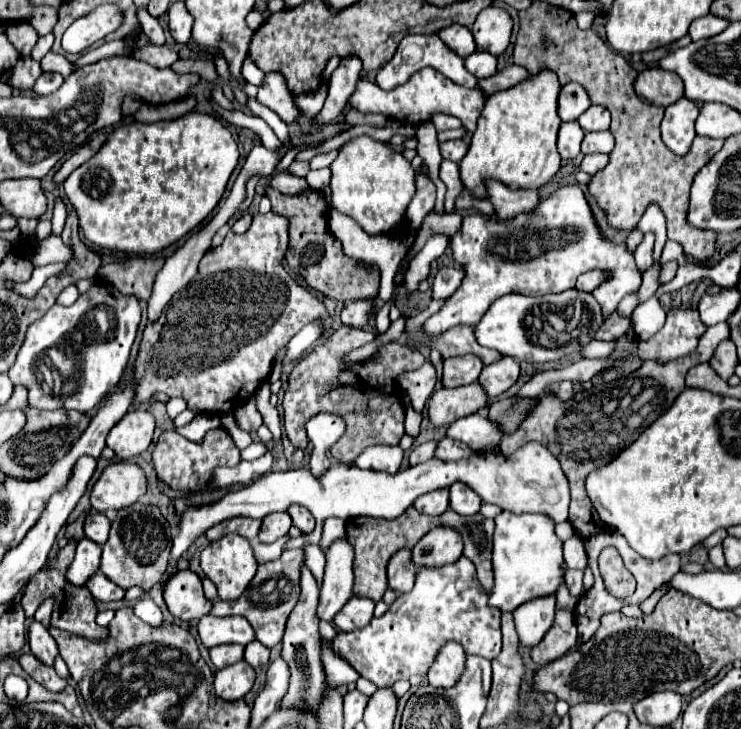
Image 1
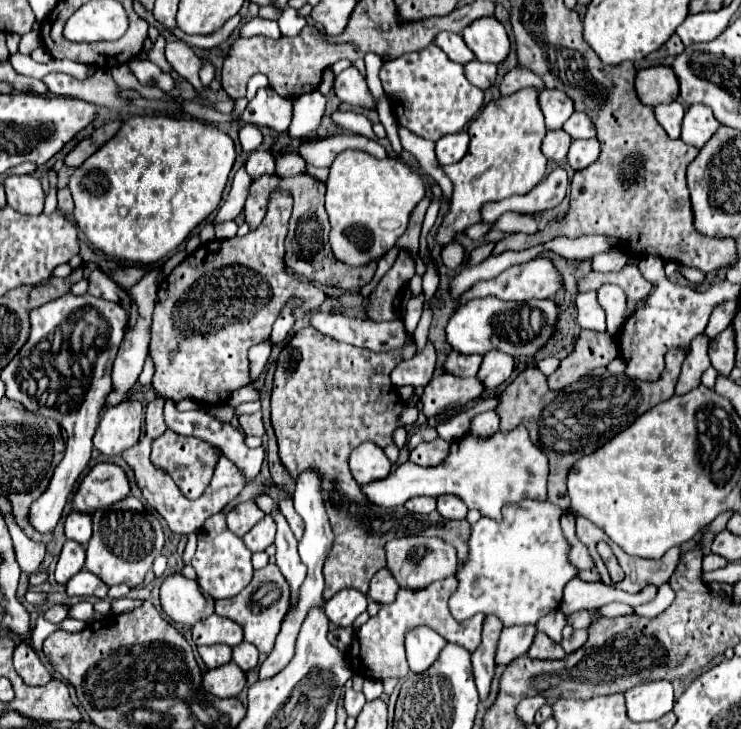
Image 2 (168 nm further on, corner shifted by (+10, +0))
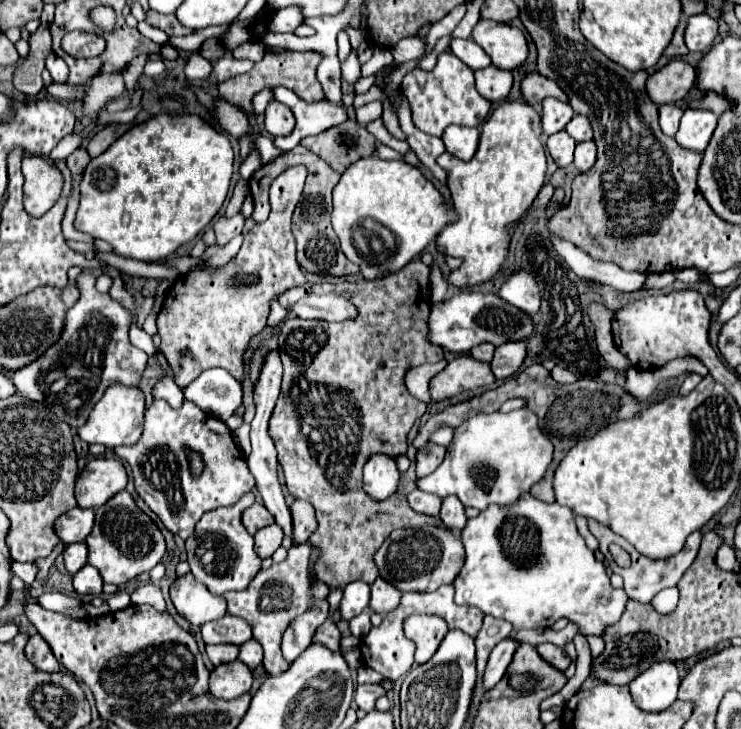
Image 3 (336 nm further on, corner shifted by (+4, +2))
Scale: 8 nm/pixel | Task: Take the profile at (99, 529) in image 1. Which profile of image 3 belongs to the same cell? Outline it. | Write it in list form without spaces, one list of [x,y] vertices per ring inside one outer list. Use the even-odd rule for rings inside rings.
[[[71,508],[69,512],[65,512],[65,516],[59,516],[59,520],[55,520],[55,534],[63,544],[85,542],[91,528],[93,528],[93,510]]]

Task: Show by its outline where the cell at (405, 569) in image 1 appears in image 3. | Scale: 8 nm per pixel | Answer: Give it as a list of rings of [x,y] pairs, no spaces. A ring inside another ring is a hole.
[[[377,578],[373,584],[371,584],[371,602],[369,602],[369,608],[377,614],[387,614],[391,612],[401,600],[401,592],[387,584],[383,578]]]

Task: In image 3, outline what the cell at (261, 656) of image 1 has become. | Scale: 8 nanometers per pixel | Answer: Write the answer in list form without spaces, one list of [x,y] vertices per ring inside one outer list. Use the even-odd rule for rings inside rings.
[[[257,640],[245,642],[239,650],[241,650],[241,652],[239,652],[239,660],[241,660],[243,664],[247,664],[249,668],[255,670],[255,668],[263,662],[263,648],[261,648],[261,644],[259,644]]]

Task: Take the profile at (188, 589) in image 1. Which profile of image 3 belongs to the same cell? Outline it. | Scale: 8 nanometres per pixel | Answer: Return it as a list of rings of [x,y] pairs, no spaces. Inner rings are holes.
[[[185,574],[177,578],[169,590],[177,612],[195,626],[219,620],[227,614],[227,604],[223,596],[215,596],[205,584],[195,580],[195,576]]]

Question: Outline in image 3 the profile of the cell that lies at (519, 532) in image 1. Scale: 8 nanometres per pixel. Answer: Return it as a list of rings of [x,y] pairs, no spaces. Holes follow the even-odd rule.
[[[523,494],[511,506],[491,506],[491,508],[479,512],[479,516],[467,520],[465,528],[461,530],[461,542],[465,548],[465,564],[453,582],[455,602],[467,604],[467,606],[477,606],[485,614],[491,614],[495,618],[503,618],[503,620],[511,622],[515,626],[515,630],[549,628],[559,618],[567,618],[569,622],[579,626],[579,634],[603,636],[607,626],[619,622],[619,618],[625,610],[625,604],[629,600],[625,590],[615,590],[611,586],[603,562],[599,562],[593,556],[593,552],[585,546],[585,540],[577,532],[573,512],[567,506],[561,506],[557,502],[547,504],[547,502],[533,498],[531,494]],[[507,516],[509,518],[525,518],[527,526],[529,526],[529,536],[531,536],[531,532],[539,532],[539,542],[533,548],[531,564],[529,564],[529,552],[527,552],[527,566],[525,568],[513,564],[501,548],[499,530],[501,530]]]

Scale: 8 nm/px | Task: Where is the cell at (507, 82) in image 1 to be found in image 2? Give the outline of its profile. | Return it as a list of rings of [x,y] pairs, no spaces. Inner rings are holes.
[[[517,66],[517,68],[513,68],[513,70],[509,70],[505,76],[503,76],[503,80],[501,80],[501,84],[499,84],[499,92],[501,92],[501,96],[509,96],[509,94],[513,94],[513,92],[517,92],[517,90],[521,90],[521,88],[539,88],[539,90],[543,90],[545,86],[541,84],[541,78],[537,76],[537,74],[533,74],[531,70],[527,70],[527,68],[521,68],[521,66]]]

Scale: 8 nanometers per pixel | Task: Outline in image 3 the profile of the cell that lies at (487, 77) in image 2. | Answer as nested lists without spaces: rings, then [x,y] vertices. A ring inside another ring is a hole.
[[[497,66],[481,68],[475,72],[477,80],[477,90],[481,92],[483,98],[489,102],[501,102],[509,96],[511,86],[513,86],[513,76],[509,70],[501,70]]]

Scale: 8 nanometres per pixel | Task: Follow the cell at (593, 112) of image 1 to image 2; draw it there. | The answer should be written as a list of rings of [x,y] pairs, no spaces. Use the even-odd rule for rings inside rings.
[[[575,112],[563,126],[563,130],[571,136],[571,138],[595,138],[597,130],[593,126],[593,120],[587,114]]]

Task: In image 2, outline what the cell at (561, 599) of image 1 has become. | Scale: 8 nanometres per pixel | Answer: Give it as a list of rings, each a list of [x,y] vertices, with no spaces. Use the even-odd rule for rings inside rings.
[[[557,608],[557,610],[551,610],[545,618],[541,618],[541,622],[537,622],[537,628],[541,632],[545,632],[551,640],[561,642],[561,630],[563,630],[565,624],[567,624],[565,614],[563,614],[561,608]]]

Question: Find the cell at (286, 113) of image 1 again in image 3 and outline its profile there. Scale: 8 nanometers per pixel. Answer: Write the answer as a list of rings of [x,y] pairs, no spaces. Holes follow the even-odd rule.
[[[273,100],[265,110],[265,128],[271,136],[289,136],[295,128],[295,116],[285,104]]]

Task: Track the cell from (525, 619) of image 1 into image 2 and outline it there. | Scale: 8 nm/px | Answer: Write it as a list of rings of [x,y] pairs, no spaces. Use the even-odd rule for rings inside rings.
[[[533,624],[503,628],[501,640],[497,646],[497,664],[509,664],[511,660],[523,656],[533,644],[535,634],[537,634],[537,628]]]

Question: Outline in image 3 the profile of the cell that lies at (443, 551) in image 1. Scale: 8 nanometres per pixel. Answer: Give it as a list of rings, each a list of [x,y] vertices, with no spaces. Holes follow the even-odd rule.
[[[421,526],[421,528],[399,528],[381,544],[373,556],[379,576],[401,592],[435,592],[443,584],[453,584],[459,574],[465,552],[459,534],[449,528]]]

